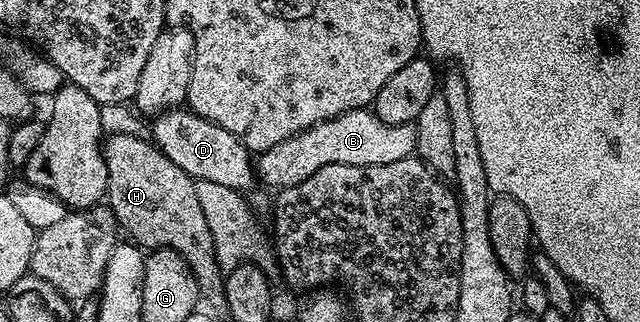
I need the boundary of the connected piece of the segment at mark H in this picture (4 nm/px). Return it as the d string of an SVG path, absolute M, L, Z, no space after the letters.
M109 134L102 150L108 174L106 203L116 214L117 224L123 230L125 227L141 248L169 247L177 251L190 265L201 296L205 300L223 300L224 279L215 259L210 228L195 193L197 180L182 173L182 169L147 138Z

